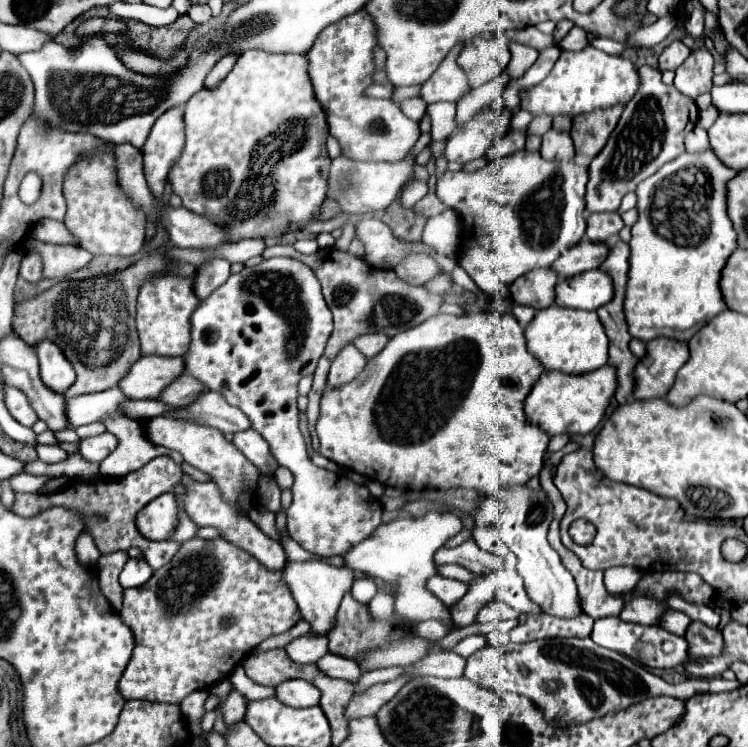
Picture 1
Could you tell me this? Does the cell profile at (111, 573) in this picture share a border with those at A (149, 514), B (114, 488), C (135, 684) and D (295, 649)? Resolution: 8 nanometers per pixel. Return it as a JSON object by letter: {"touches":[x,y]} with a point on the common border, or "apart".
{"A":"apart","B":{"touches":[113,551]},"C":{"touches":[122,599]},"D":"apart"}

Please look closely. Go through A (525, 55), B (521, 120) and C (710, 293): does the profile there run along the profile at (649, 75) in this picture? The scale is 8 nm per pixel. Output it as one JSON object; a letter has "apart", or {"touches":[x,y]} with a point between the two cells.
{"A":"apart","B":"apart","C":{"touches":[659,169]}}

